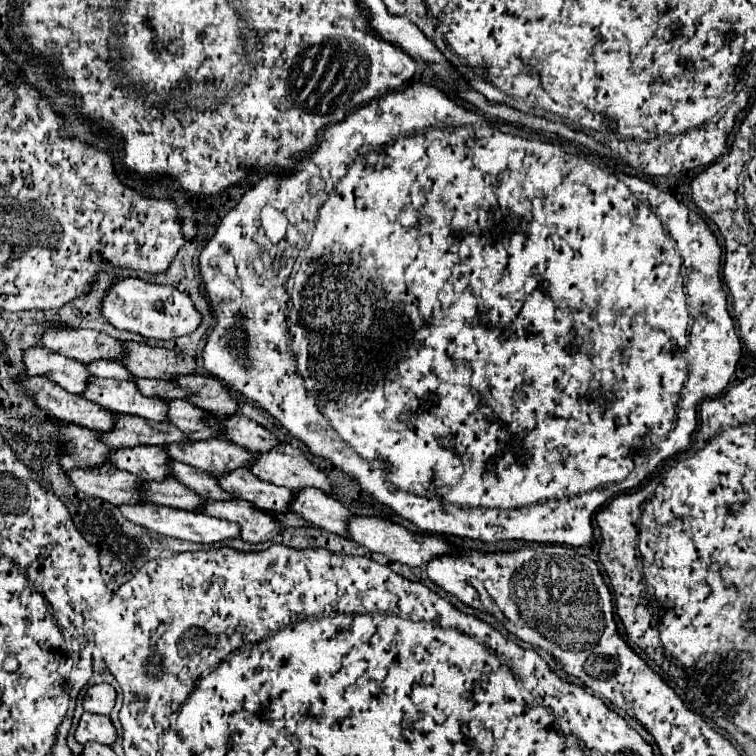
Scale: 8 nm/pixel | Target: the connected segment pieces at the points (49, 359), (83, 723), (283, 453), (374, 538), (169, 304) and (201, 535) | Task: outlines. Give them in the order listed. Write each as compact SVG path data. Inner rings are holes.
M30 348L24 352L28 376L48 376L72 394L84 394L90 380L90 372L78 360L70 360L62 354L50 352L48 348Z
M84 712L82 718L80 718L80 722L78 722L78 728L74 732L74 738L80 744L96 740L100 744L112 746L114 740L116 740L116 728L112 726L112 722L110 722L108 716Z
M280 444L278 448L260 454L250 472L260 480L272 482L276 486L286 486L292 492L298 492L304 486L312 486L324 494L336 494L328 476L314 462L310 462L302 450L290 444Z
M354 516L348 524L350 536L354 542L358 542L360 546L366 546L370 552L380 552L386 554L390 560L394 562L402 562L408 566L424 566L426 562L430 562L436 556L444 556L444 554L452 554L454 548L448 546L444 540L436 538L436 536L428 536L428 534L418 534L418 532L410 532L400 524L394 524L390 520L384 518L372 518L372 516Z
M126 278L120 280L108 296L102 300L104 308L102 314L106 320L118 328L118 330L130 330L136 332L144 338L156 338L156 340L170 340L170 338L180 338L192 334L200 322L202 314L194 308L192 300L178 292L172 286L160 286L160 284L150 284L138 278Z
M136 504L136 506L122 506L120 512L132 520L138 526L144 526L152 532L158 532L162 536L170 536L170 538L180 538L180 540L190 540L196 544L218 544L224 540L232 540L232 538L240 538L240 528L234 522L226 522L220 518L212 518L206 514L198 514L198 512L182 512L176 508L162 508L158 504Z

